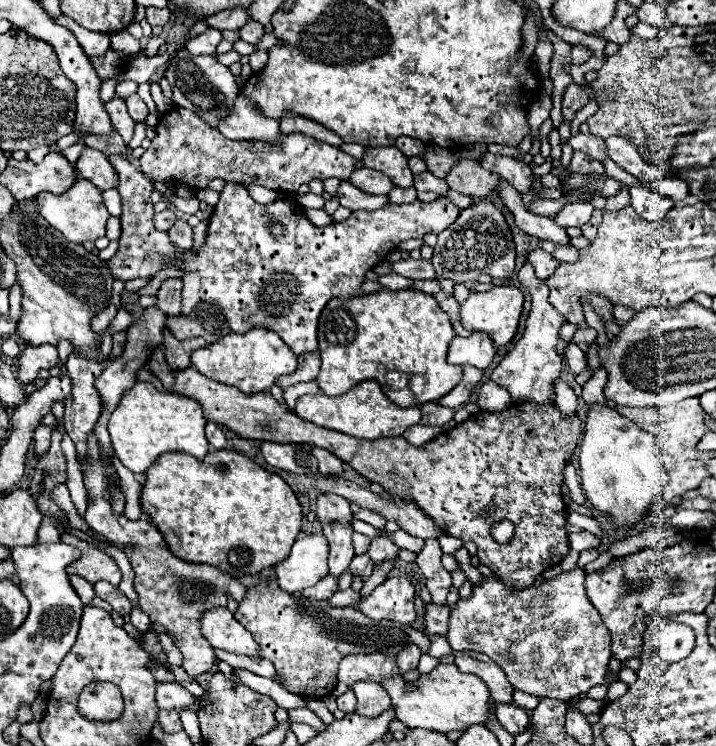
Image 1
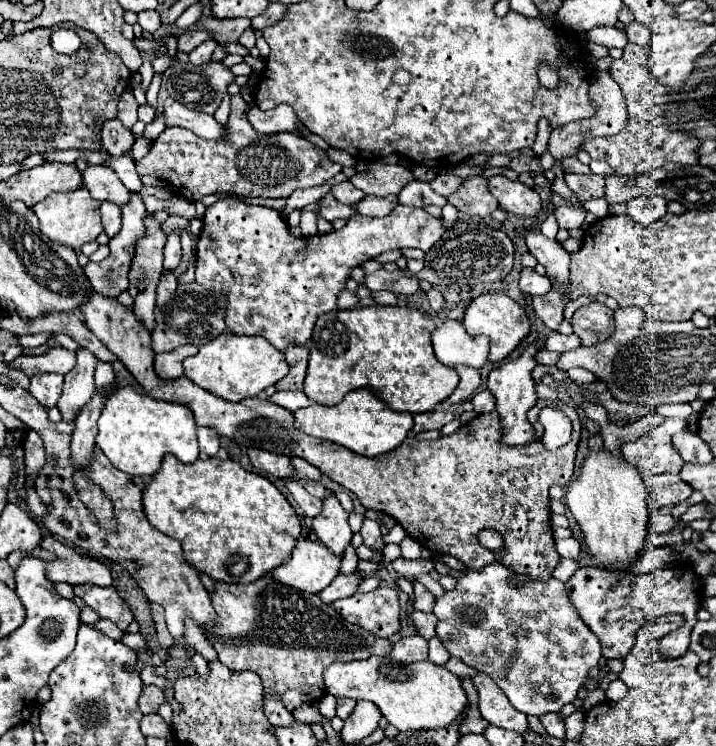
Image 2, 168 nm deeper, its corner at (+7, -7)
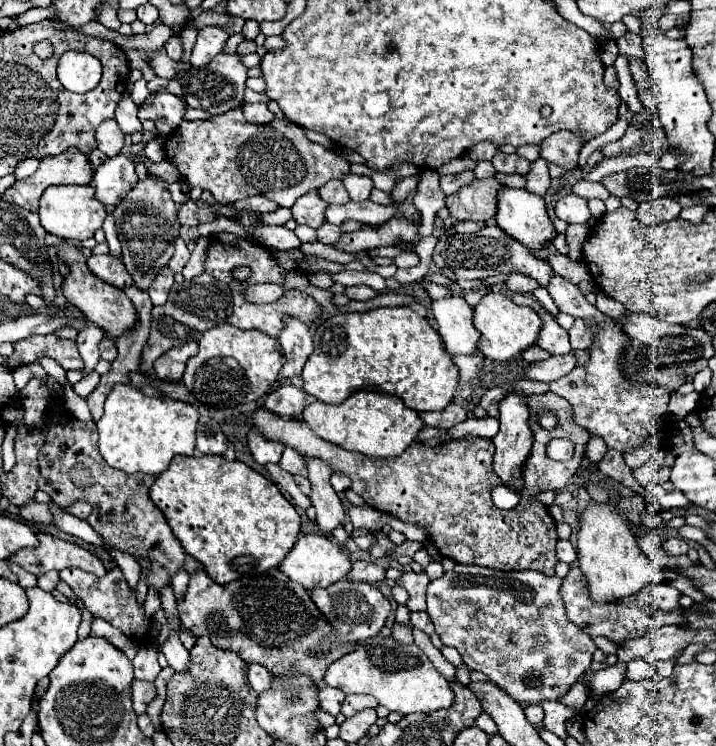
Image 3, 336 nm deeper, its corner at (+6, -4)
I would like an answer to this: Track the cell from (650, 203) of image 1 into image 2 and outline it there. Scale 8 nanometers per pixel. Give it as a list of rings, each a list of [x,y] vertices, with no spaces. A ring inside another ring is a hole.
[[[638,196],[632,198],[626,206],[628,206],[628,216],[642,226],[650,226],[668,212],[668,200],[662,196],[652,196],[652,198]]]

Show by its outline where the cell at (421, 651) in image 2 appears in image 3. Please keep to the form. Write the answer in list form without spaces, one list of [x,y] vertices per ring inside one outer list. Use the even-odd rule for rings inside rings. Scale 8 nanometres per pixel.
[[[395,625],[395,627],[393,627],[393,639],[395,639],[399,645],[411,645],[411,643],[413,643],[411,629],[405,627],[405,625]]]

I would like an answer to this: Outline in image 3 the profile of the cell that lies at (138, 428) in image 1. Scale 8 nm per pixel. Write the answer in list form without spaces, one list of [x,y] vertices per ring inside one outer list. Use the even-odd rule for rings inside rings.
[[[115,385],[105,401],[105,413],[97,421],[99,453],[113,467],[125,473],[163,473],[175,455],[195,453],[195,431],[199,413],[183,401],[147,397],[131,385]]]

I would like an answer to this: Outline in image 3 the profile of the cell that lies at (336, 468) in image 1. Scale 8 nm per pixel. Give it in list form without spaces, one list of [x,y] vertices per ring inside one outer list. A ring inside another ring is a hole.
[[[287,447],[287,449],[283,451],[283,457],[281,457],[279,465],[281,465],[285,471],[293,473],[293,475],[307,475],[305,459],[303,459],[295,449],[291,449],[291,447]]]

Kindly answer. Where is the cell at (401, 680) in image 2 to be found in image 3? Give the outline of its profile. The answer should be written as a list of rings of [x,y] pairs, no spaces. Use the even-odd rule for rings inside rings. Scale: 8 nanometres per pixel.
[[[371,637],[363,641],[355,651],[333,661],[323,681],[343,693],[367,693],[373,695],[379,705],[389,711],[409,713],[433,713],[437,709],[449,709],[455,701],[455,693],[449,681],[433,667],[429,657],[417,645],[397,645],[393,637]]]

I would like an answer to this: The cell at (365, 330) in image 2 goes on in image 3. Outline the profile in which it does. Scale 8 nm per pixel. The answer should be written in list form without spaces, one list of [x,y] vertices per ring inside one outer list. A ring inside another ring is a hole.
[[[381,307],[365,313],[337,313],[321,321],[315,329],[315,351],[303,369],[303,389],[323,403],[343,403],[351,393],[359,389],[381,391],[403,399],[409,409],[421,411],[441,411],[449,405],[455,395],[459,369],[453,359],[445,353],[439,333],[429,325],[429,321],[417,315],[411,307]]]

